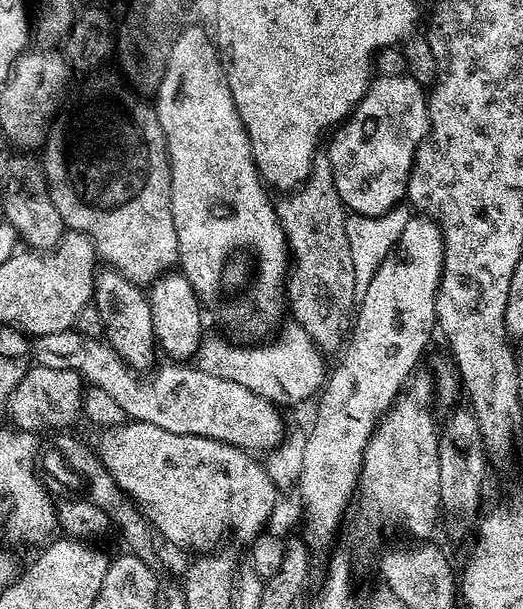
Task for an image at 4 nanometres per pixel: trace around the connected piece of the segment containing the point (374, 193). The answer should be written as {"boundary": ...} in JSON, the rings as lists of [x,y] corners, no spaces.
{"boundary":[[[405,72],[389,74],[386,78],[374,77],[363,100],[333,136],[327,157],[333,169],[335,188],[346,207],[354,214],[365,214],[368,217],[379,217],[387,213],[406,197],[409,174],[417,158],[417,149],[429,136],[429,100],[426,87]]]}

